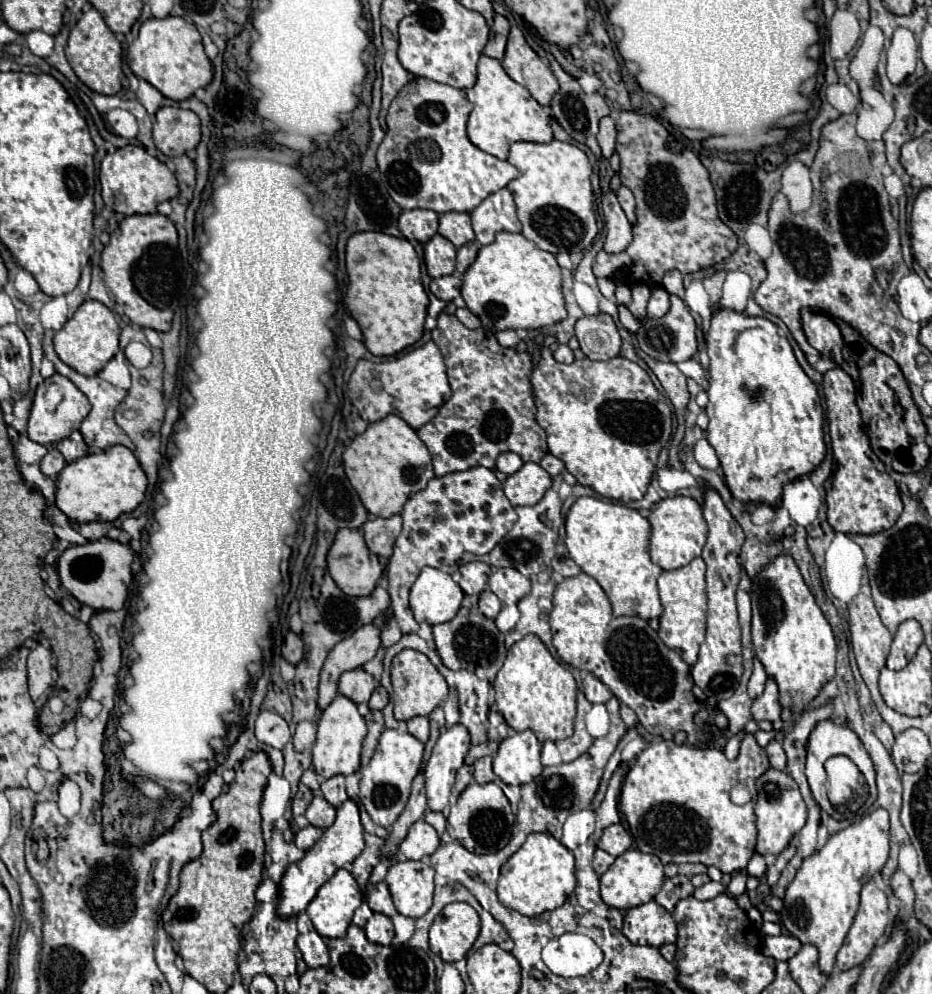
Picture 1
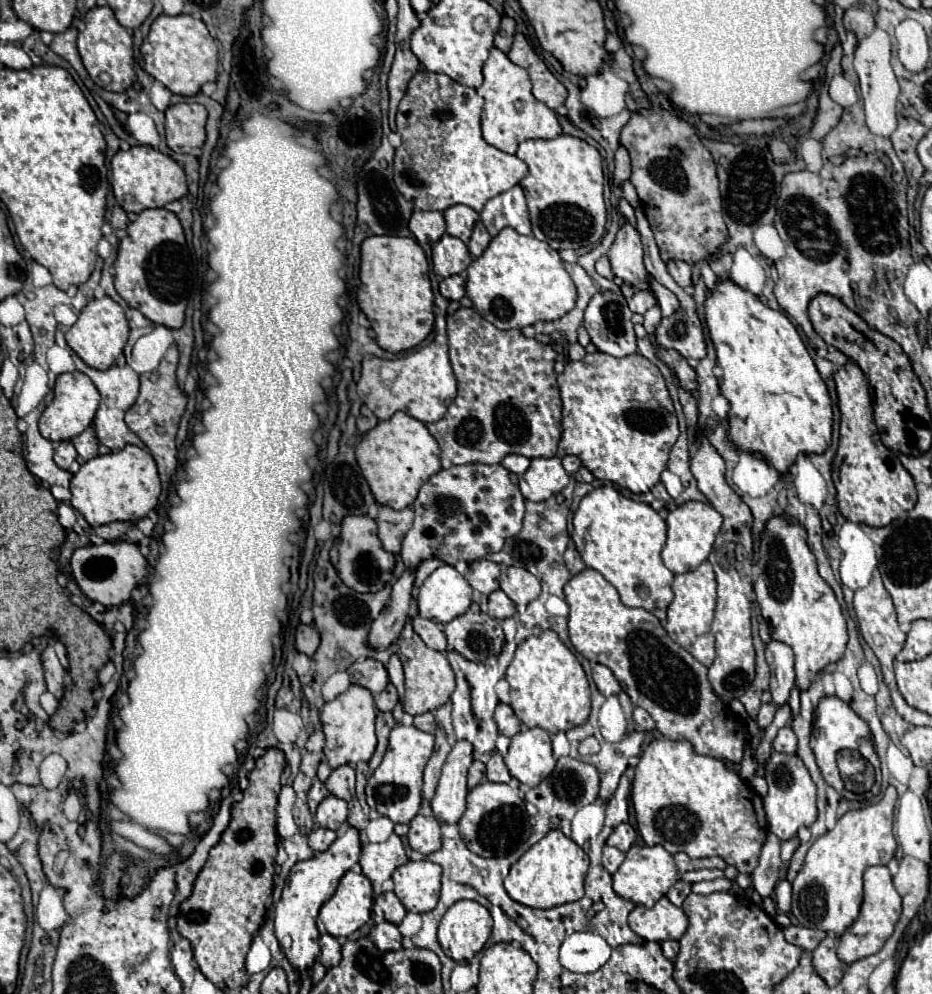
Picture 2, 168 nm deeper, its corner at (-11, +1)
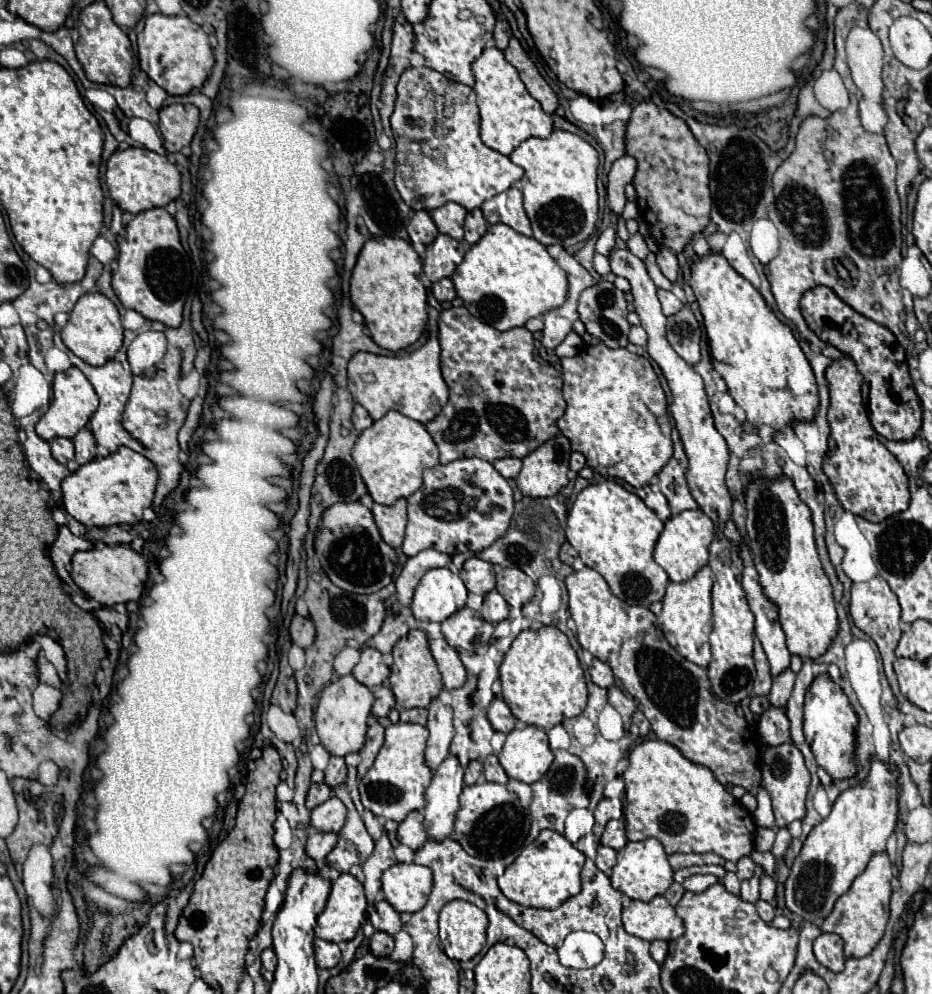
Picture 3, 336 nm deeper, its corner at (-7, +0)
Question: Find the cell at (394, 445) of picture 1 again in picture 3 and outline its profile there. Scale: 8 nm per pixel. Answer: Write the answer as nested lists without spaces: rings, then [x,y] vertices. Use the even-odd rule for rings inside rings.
[[[390,410],[358,436],[352,448],[352,458],[372,500],[390,506],[402,496],[408,498],[422,486],[422,472],[438,464],[438,446],[426,432],[424,424]]]

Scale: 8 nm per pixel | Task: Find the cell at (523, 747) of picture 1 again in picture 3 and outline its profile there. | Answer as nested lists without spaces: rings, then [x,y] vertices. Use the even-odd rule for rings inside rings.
[[[526,726],[522,730],[512,730],[504,742],[504,748],[502,752],[498,754],[498,760],[502,764],[502,768],[506,770],[506,774],[514,780],[520,780],[520,782],[526,782],[526,784],[532,784],[536,780],[540,780],[546,770],[550,768],[552,760],[554,760],[554,754],[548,746],[548,736],[542,728],[538,726]]]

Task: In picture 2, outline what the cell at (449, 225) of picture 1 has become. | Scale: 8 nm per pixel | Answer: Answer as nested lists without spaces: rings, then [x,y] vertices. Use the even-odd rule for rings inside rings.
[[[452,205],[444,211],[444,219],[446,219],[446,233],[468,243],[480,215],[466,205]]]

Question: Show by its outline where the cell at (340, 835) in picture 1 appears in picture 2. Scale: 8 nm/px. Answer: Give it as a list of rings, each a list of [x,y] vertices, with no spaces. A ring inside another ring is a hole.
[[[346,825],[346,829],[342,829],[340,837],[326,851],[322,851],[306,861],[300,861],[290,869],[290,875],[286,879],[286,887],[284,887],[282,897],[276,905],[274,923],[276,923],[276,937],[284,949],[286,957],[290,959],[292,967],[300,975],[304,975],[306,969],[312,967],[312,963],[318,959],[318,953],[320,953],[318,927],[316,927],[318,911],[320,911],[322,903],[332,897],[342,875],[346,871],[350,871],[352,865],[358,863],[360,853],[362,853],[360,831],[352,825]]]

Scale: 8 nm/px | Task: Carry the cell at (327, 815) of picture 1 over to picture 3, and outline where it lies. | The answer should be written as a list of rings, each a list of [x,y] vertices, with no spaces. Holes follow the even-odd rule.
[[[332,794],[332,798],[328,798],[328,802],[316,806],[312,810],[312,826],[318,832],[334,832],[338,834],[344,826],[346,820],[346,806]]]

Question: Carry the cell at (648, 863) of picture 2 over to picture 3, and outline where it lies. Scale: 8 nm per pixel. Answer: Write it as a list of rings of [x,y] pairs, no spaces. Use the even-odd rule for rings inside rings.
[[[648,838],[642,842],[628,842],[620,852],[618,852],[618,862],[612,868],[612,886],[616,886],[616,890],[620,890],[622,894],[626,894],[628,898],[634,900],[652,900],[654,896],[664,894],[672,880],[672,868],[668,864],[668,854],[664,852],[664,846],[656,840],[656,838]]]

